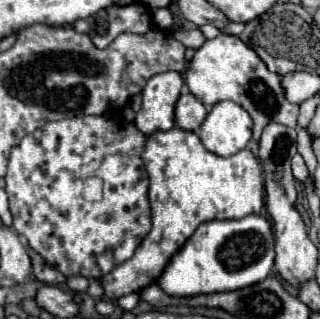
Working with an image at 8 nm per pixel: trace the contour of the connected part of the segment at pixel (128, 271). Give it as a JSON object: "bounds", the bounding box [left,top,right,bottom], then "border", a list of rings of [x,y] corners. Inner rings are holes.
{"bounds":[101,128,265,302],"border":[[[173,128],[147,136],[143,164],[149,174],[153,228],[127,262],[119,264],[113,272],[101,278],[105,296],[111,302],[125,294],[141,292],[145,286],[153,284],[163,274],[171,256],[179,252],[183,242],[191,238],[201,222],[259,214],[265,204],[263,170],[249,148],[223,158],[205,150],[195,132]]]}

